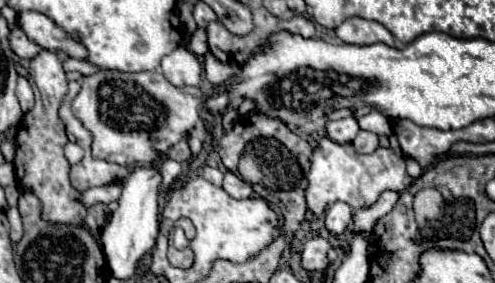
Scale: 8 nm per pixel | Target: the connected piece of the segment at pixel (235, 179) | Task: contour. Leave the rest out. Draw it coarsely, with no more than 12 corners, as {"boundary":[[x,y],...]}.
{"boundary":[[224,175],[224,189],[234,199],[254,197],[252,187],[238,175]]}

